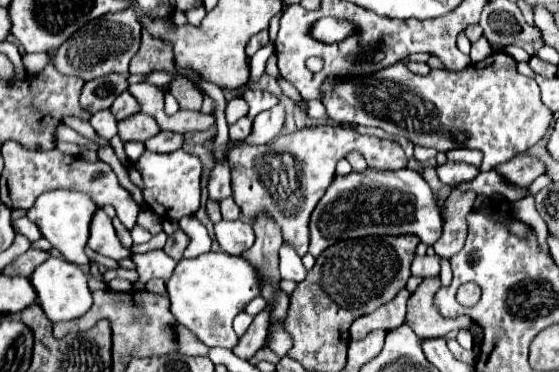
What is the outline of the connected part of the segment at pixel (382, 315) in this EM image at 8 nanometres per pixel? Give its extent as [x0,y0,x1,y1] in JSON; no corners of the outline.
[351,289,410,339]

